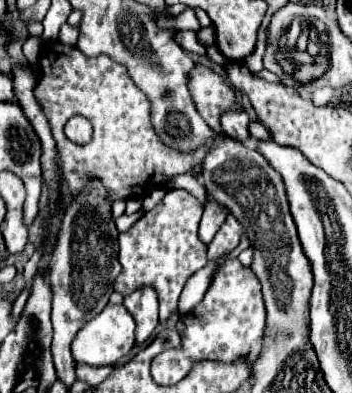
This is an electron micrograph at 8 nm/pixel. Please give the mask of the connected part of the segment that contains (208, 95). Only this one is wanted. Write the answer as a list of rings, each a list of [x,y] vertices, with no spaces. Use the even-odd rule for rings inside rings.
[[[195,65],[187,75],[187,81],[199,115],[217,135],[223,135],[221,115],[227,111],[243,111],[233,87],[219,73],[205,65]]]

